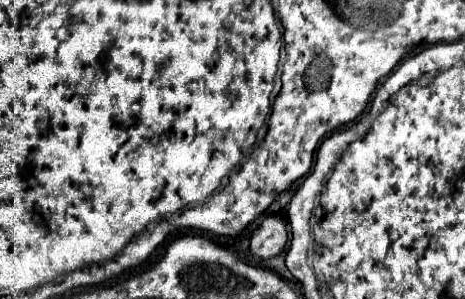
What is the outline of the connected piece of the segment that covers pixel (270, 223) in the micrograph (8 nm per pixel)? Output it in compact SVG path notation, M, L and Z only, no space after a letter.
M266 217L262 225L254 231L250 239L250 249L254 255L262 259L270 259L282 253L282 249L286 247L286 239L288 235L286 235L284 223L278 221L276 217Z

